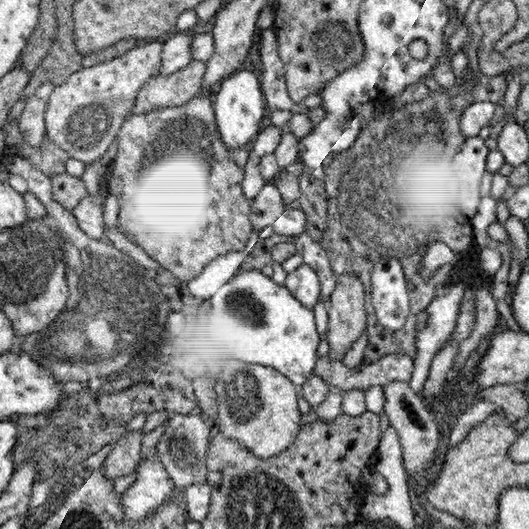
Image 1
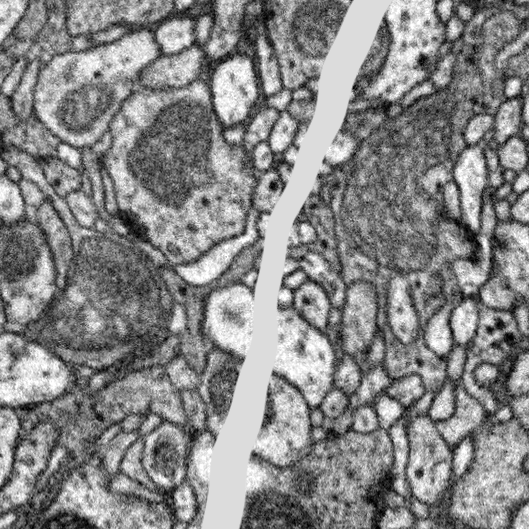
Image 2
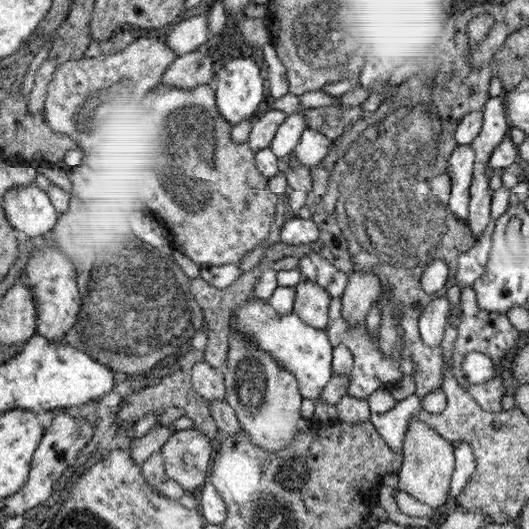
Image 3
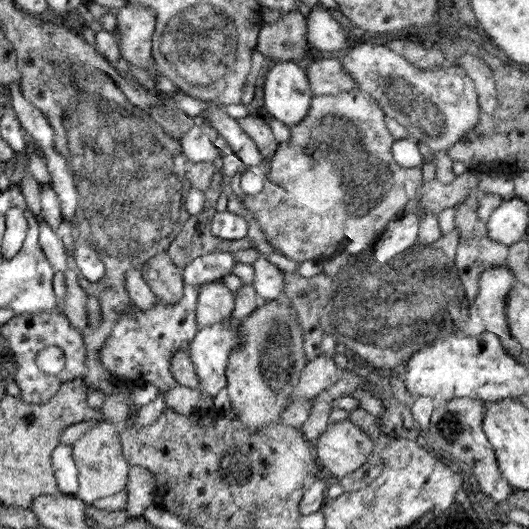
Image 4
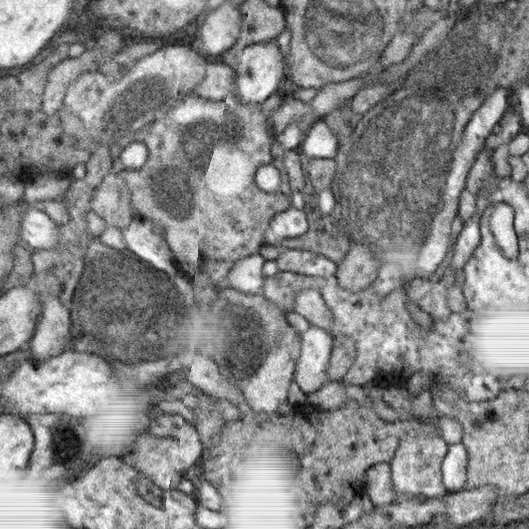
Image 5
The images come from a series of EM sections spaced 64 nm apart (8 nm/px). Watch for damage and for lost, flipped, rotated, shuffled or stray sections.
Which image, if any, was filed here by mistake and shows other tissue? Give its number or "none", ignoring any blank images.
none

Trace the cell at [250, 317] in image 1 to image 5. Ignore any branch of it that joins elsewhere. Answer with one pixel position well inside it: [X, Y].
[314, 368]

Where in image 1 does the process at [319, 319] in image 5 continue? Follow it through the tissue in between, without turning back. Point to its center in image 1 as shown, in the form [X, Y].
[303, 284]

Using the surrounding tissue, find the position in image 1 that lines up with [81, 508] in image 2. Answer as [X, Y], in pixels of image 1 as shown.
[93, 501]

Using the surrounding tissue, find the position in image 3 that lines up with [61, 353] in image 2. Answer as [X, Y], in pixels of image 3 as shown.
[86, 358]

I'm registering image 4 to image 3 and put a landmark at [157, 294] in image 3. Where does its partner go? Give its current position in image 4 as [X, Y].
[371, 287]

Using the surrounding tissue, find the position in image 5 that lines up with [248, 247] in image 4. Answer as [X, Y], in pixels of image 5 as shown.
[270, 243]

